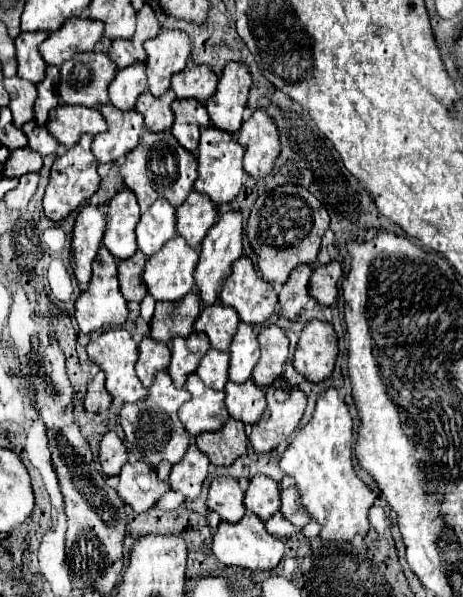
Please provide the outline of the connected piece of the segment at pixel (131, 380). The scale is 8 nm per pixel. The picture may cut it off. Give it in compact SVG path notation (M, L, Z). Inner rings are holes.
M110 330L94 336L88 344L88 356L106 372L106 390L112 394L112 398L122 398L124 402L138 402L148 396L148 390L142 386L134 370L134 364L138 360L138 346L126 330Z

